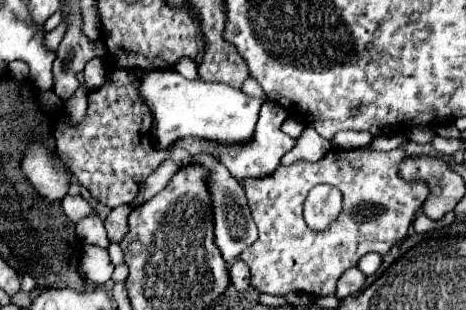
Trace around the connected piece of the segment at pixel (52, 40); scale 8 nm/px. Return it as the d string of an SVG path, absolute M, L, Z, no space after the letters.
M63 19L63 23L61 23L57 29L53 29L51 33L45 33L43 45L45 45L49 51L55 51L55 49L59 47L61 39L63 39L63 33L65 33L65 19Z

